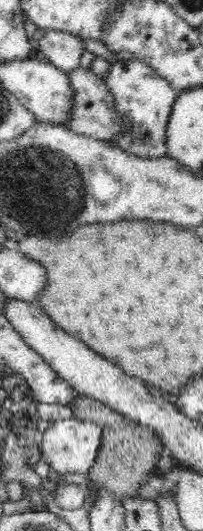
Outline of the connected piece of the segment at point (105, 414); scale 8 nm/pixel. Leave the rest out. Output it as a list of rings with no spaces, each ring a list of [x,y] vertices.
[[[76,397],[70,406],[76,418],[95,423],[102,432],[100,449],[87,476],[97,488],[110,493],[114,500],[133,498],[150,475],[156,473],[158,461],[167,453],[162,439],[151,427],[143,426],[96,399]]]

